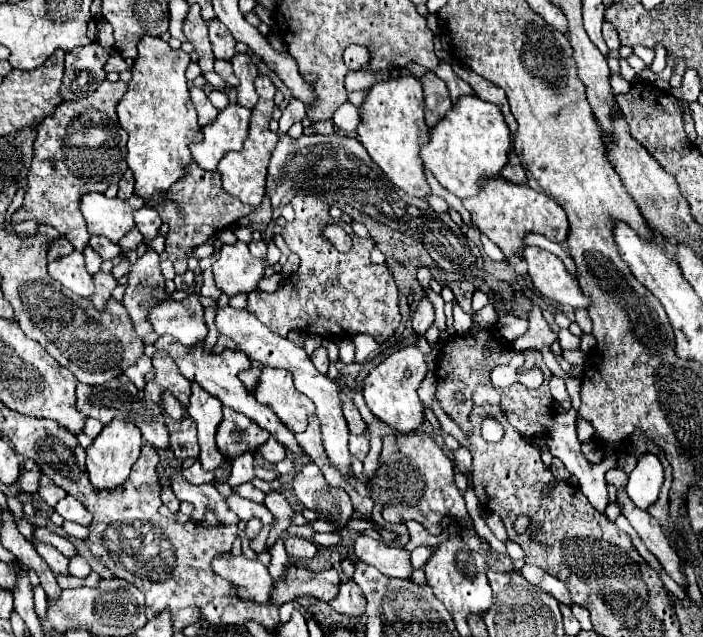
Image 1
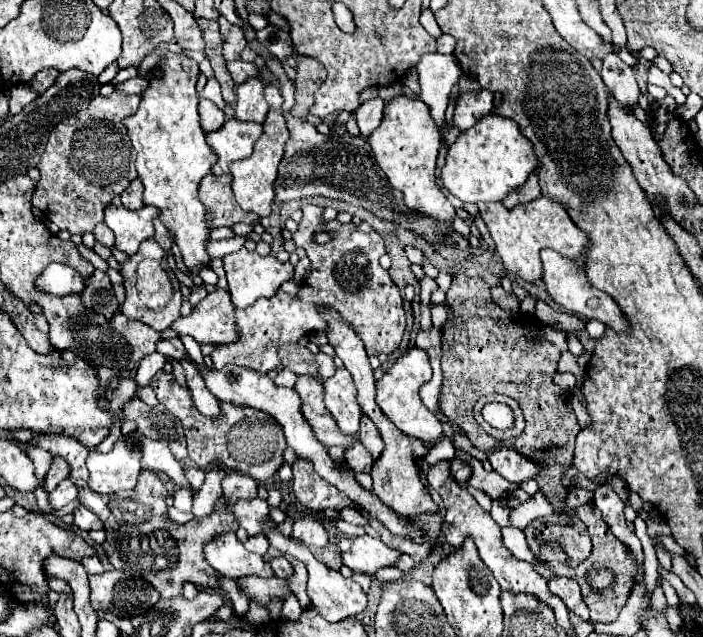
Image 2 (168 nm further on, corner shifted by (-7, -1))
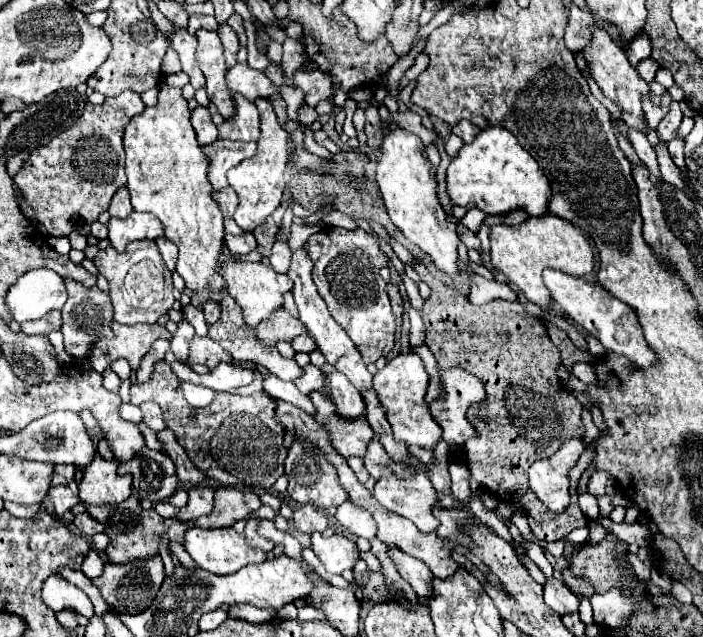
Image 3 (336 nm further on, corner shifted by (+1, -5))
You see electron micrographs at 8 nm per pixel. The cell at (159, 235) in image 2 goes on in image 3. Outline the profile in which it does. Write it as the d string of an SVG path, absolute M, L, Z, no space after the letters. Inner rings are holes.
M166 237L156 239L156 245L158 245L158 249L160 249L160 253L162 253L164 263L168 265L168 269L174 271L176 269L176 259L178 259L178 247L172 241L168 241Z

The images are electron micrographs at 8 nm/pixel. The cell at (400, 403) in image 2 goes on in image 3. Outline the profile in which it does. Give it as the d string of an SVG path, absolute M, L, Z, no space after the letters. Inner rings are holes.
M406 353L390 359L376 375L374 375L374 389L388 409L388 421L394 431L396 441L404 441L406 445L418 445L424 449L434 449L442 437L442 427L430 415L426 405L426 391L430 385L430 375L424 369L422 359L416 353Z

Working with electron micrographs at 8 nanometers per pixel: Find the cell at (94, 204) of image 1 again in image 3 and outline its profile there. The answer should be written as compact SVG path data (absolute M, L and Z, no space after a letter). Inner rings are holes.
M132 213L126 219L110 219L108 239L116 251L124 251L130 241L138 239L158 239L164 235L160 219L152 213Z

